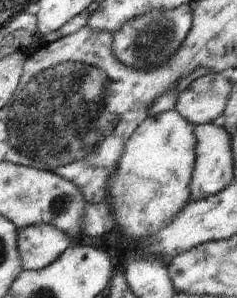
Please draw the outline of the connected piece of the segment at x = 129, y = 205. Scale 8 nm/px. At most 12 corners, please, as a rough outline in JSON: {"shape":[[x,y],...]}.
{"shape":[[174,109],[128,138],[103,199],[138,240],[188,205],[194,128]]}

